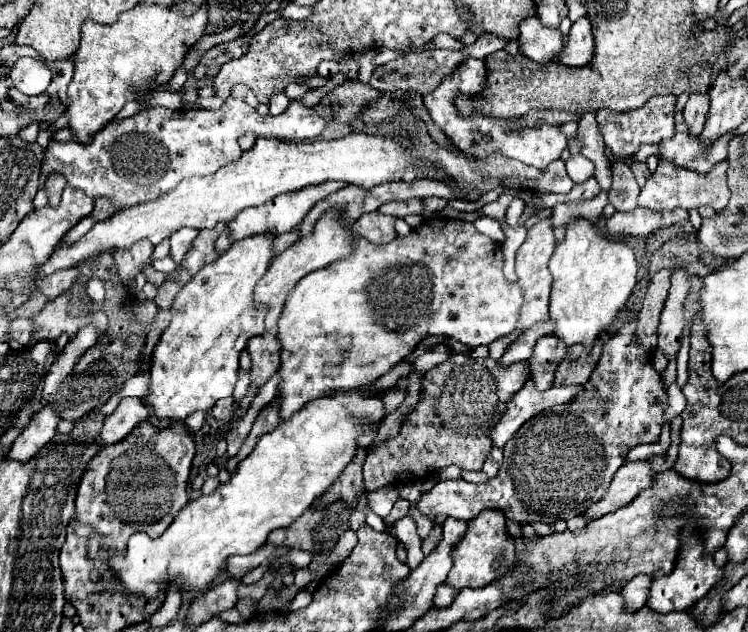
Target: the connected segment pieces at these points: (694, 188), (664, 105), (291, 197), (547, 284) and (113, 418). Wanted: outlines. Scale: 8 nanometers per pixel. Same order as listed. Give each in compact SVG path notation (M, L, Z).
M661 160L657 170L651 174L651 178L647 180L647 184L641 188L639 194L639 206L649 208L649 210L673 210L673 208L701 208L701 206L709 206L717 212L725 210L727 202L729 202L729 188L727 188L727 160L715 164L711 168L711 172L707 174L697 174L693 170L685 170L685 168L677 168L667 160Z
M653 96L645 102L645 106L629 112L613 112L613 110L599 110L599 130L605 138L605 144L611 148L611 152L623 160L633 156L641 144L659 144L663 140L673 138L675 134L675 96Z
M329 182L329 184L321 184L321 186L307 186L305 190L297 190L295 194L281 194L281 196L269 200L269 202L263 204L263 206L245 208L233 222L229 222L229 224L225 226L225 230L221 232L221 236L219 236L217 242L215 242L215 250L217 250L219 256L221 256L223 252L229 250L229 246L231 246L233 242L243 240L243 238L249 238L249 236L255 236L255 234L261 234L261 232L271 232L271 234L275 234L275 236L285 234L285 232L297 228L297 226L303 222L305 214L313 208L315 202L327 198L329 194L333 194L333 192L339 190L339 188L341 188L339 182Z
M549 218L537 222L533 228L527 230L527 238L517 250L517 260L515 260L515 272L519 276L519 286L523 290L523 304L521 304L521 314L517 320L517 330L523 332L531 328L537 322L549 320L549 292L551 292L551 274L547 270L547 262L555 250L555 238L553 238L553 228Z
M123 398L117 410L103 420L103 428L95 442L99 446L115 444L117 440L123 440L139 422L147 420L147 416L149 412L139 398Z

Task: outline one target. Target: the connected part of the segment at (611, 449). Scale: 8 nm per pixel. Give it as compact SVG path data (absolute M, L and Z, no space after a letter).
M627 322L615 336L605 340L601 358L581 394L577 394L573 402L553 406L537 414L535 418L525 422L521 430L517 430L517 434L505 444L507 456L495 478L489 478L483 484L471 484L461 478L437 482L431 492L421 496L417 508L425 516L433 512L435 516L445 514L459 520L473 520L481 510L501 510L509 520L515 520L519 524L543 522L555 526L567 522L607 492L613 474L619 470L619 466L625 464L627 452L631 448L659 440L665 408L667 392L663 390L661 374L651 366L651 356L647 356L637 346L635 322Z

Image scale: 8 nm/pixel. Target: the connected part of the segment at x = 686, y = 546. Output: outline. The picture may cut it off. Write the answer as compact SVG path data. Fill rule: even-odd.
M689 526L683 532L681 538L681 552L675 570L669 575L662 571L656 572L651 576L651 586L649 586L649 596L647 596L647 606L657 610L659 614L667 614L673 610L689 610L699 598L703 598L719 580L723 578L723 570L715 566L713 556L703 552L703 542L699 538L699 532Z

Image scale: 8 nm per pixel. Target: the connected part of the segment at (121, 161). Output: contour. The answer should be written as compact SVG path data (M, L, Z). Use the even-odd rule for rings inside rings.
M227 98L219 110L193 108L193 110L183 112L183 110L167 110L167 108L149 108L131 118L111 122L101 132L97 132L93 142L87 146L83 146L79 142L51 140L49 146L45 148L43 172L45 172L45 176L61 174L61 176L65 176L65 180L71 188L83 190L91 198L105 196L113 202L115 210L125 210L125 208L131 208L131 206L137 206L137 204L143 204L149 200L157 200L159 194L173 190L185 178L215 174L221 166L239 159L243 150L238 144L238 138L245 132L253 132L257 136L279 138L285 142L307 142L307 140L319 138L325 124L327 122L321 116L317 116L313 108L305 108L299 100L291 100L291 106L287 108L287 112L283 112L279 116L259 116L255 108L251 108L249 104L245 104L243 100L237 100L237 98Z

